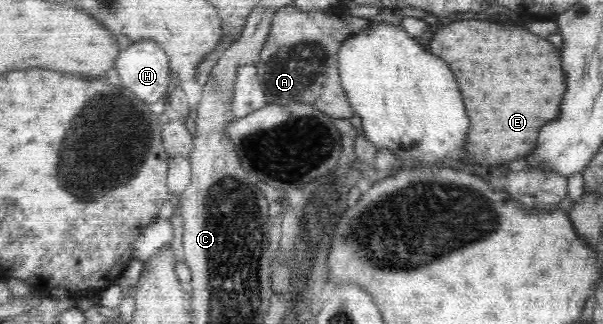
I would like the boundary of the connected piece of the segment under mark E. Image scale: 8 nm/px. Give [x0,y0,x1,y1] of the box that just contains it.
[427,19,566,165]

